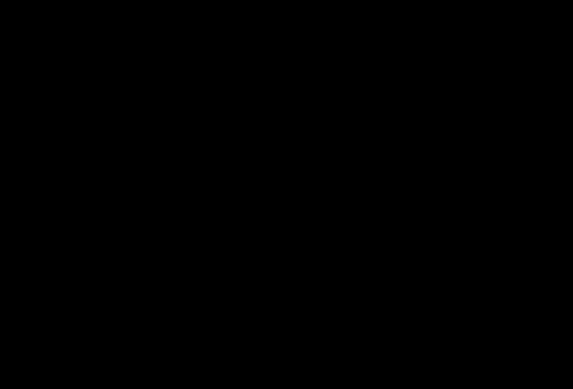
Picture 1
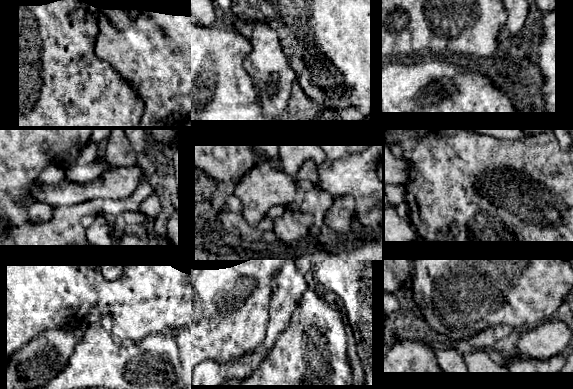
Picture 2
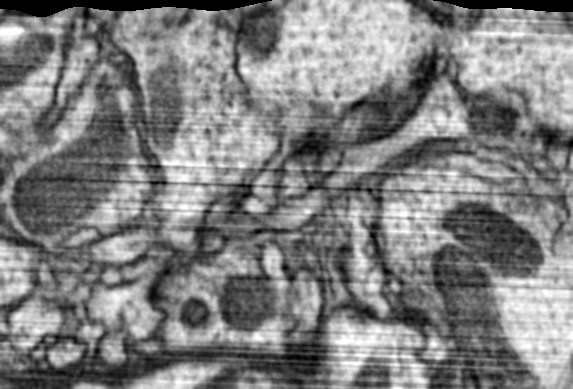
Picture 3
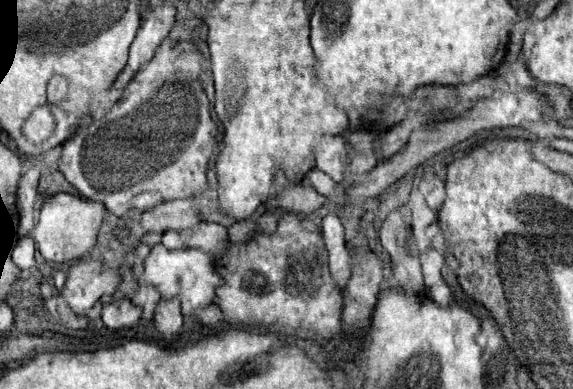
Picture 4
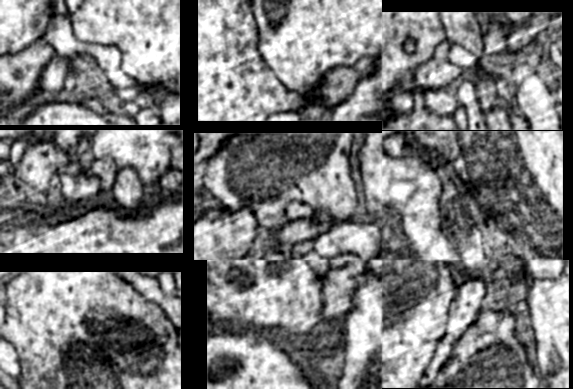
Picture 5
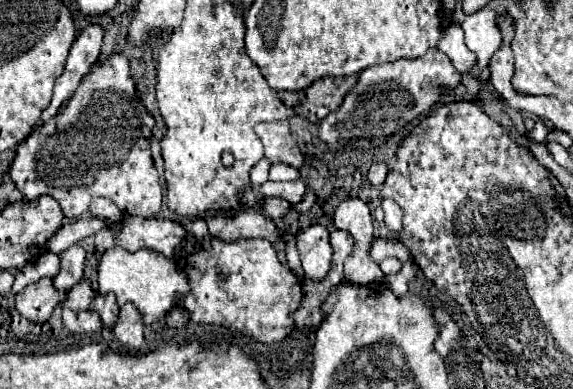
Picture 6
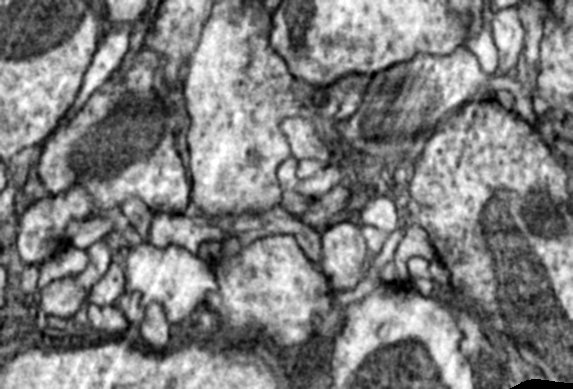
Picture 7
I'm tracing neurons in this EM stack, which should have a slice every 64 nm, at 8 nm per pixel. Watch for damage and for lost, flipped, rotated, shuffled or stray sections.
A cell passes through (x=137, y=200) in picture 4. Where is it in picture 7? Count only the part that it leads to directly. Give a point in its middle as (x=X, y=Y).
(x=140, y=216)

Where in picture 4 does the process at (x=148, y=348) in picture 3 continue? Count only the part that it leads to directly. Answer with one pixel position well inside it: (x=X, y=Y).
(x=212, y=315)

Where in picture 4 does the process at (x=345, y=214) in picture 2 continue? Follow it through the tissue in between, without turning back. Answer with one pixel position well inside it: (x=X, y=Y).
(x=168, y=318)

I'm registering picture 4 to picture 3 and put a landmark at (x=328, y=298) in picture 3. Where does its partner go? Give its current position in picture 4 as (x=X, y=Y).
(x=386, y=276)

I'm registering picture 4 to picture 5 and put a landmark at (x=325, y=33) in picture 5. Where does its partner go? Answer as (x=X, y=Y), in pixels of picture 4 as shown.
(x=378, y=59)

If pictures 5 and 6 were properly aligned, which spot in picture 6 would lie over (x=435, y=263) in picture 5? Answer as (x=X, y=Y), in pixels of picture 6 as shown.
(x=59, y=0)

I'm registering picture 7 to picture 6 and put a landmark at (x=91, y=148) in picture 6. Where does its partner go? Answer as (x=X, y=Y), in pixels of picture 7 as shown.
(x=118, y=144)

